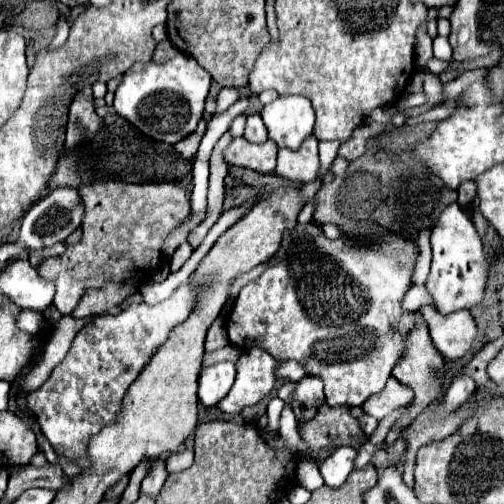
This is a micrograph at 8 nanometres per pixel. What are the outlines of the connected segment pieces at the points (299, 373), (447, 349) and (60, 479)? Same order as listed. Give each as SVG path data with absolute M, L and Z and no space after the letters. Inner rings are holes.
M284 361L276 367L276 379L288 379L288 381L300 381L306 375L304 365L298 365L296 361Z
M434 305L420 307L430 327L430 337L438 353L446 361L464 359L478 335L476 323L468 311L454 311L450 315L436 313Z
M46 463L44 467L26 465L26 467L20 467L18 473L10 475L10 483L8 483L4 499L12 501L32 487L44 487L44 489L58 491L66 485L66 481L68 479L64 477L62 469L54 469L54 463Z

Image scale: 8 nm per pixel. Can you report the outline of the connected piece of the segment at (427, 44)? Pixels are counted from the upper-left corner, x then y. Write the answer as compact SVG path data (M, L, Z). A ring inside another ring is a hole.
M432 15L426 17L424 25L420 27L420 33L418 33L418 41L416 41L416 65L420 67L426 67L426 61L432 57L432 39L430 35L426 33L426 23L432 19Z

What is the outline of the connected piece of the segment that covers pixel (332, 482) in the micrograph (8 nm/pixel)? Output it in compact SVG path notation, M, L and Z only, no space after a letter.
M338 447L326 461L320 463L320 475L324 477L324 483L328 487L340 487L354 471L354 457L356 449Z

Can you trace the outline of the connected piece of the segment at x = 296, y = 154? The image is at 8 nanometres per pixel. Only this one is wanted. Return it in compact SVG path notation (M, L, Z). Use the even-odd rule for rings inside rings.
M310 135L300 149L278 149L276 175L294 181L294 183L310 183L318 173L318 139Z

